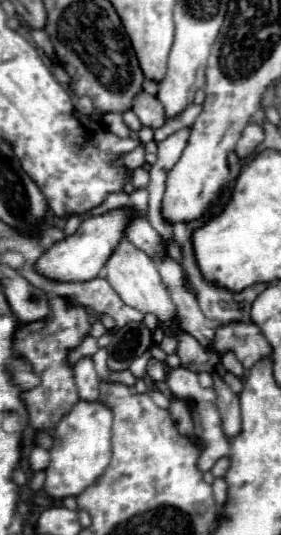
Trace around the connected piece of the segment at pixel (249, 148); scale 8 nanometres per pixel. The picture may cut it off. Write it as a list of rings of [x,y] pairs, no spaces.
[[[248,123],[246,129],[242,131],[242,137],[238,139],[238,145],[236,145],[236,153],[238,157],[248,157],[260,143],[264,141],[264,131],[260,125],[256,123]]]

